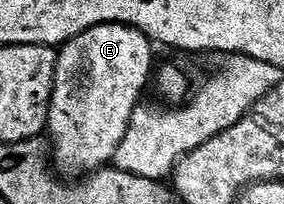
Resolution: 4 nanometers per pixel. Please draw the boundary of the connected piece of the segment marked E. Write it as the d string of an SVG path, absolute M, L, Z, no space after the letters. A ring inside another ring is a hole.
M96 25L60 46L47 120L51 161L58 174L76 179L106 168L112 162L115 151L119 151L119 143L123 143L127 135L133 113L139 107L140 101L137 100L140 99L145 84L148 81L150 84L154 72L153 49L155 50L154 42L129 25Z

